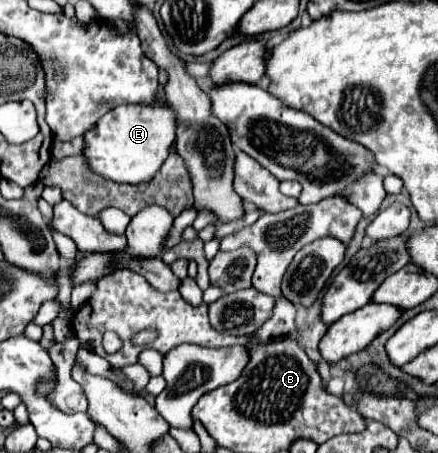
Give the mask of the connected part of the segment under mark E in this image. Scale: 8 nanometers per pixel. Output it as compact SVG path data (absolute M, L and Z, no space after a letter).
M160 87L154 103L136 103L136 105L120 105L108 111L94 129L84 133L86 149L84 157L88 159L94 173L116 181L116 183L144 183L154 177L154 173L162 167L166 157L170 155L170 147L176 141L178 117L172 105L166 101L164 89Z

